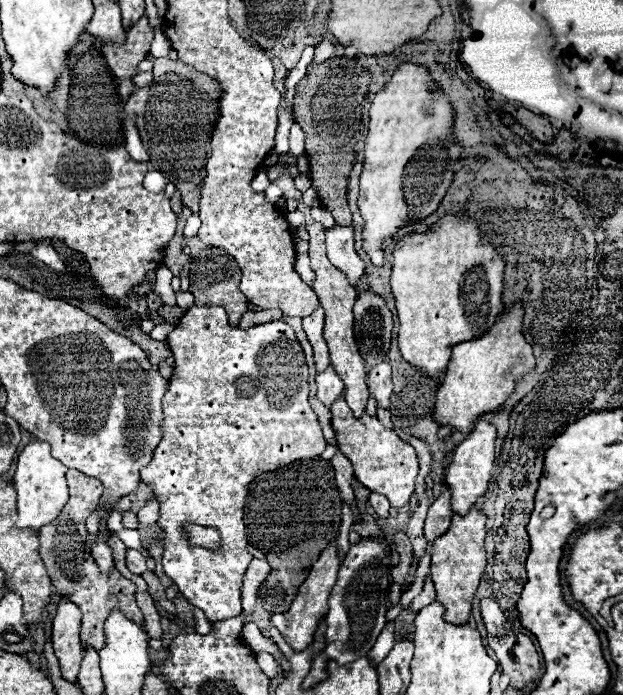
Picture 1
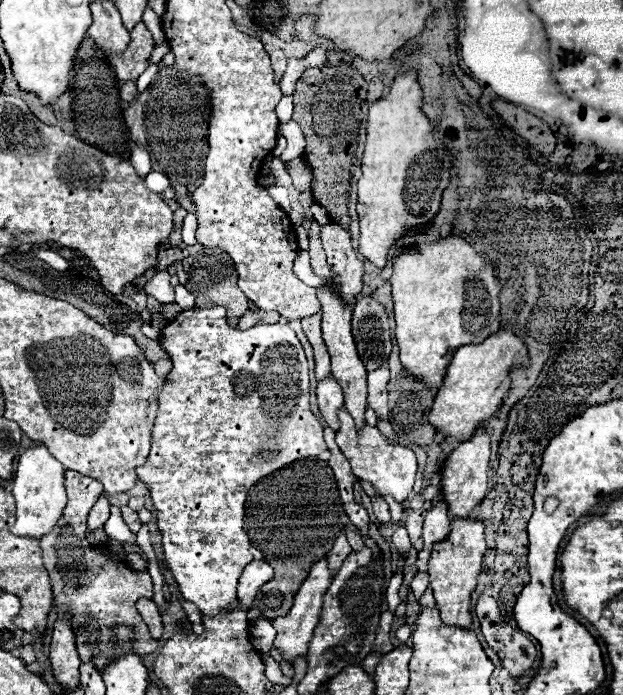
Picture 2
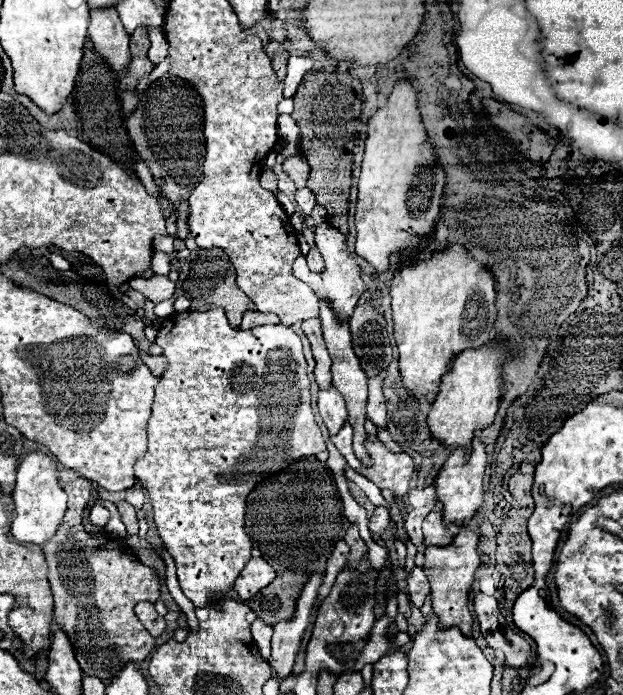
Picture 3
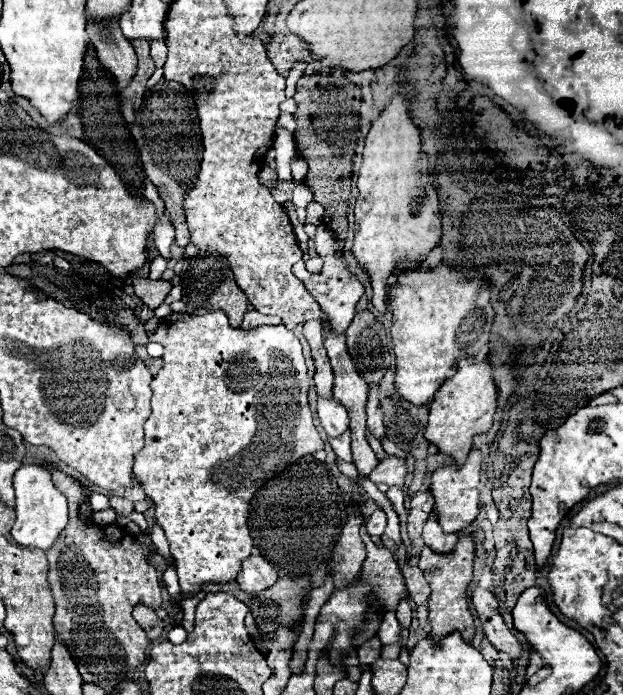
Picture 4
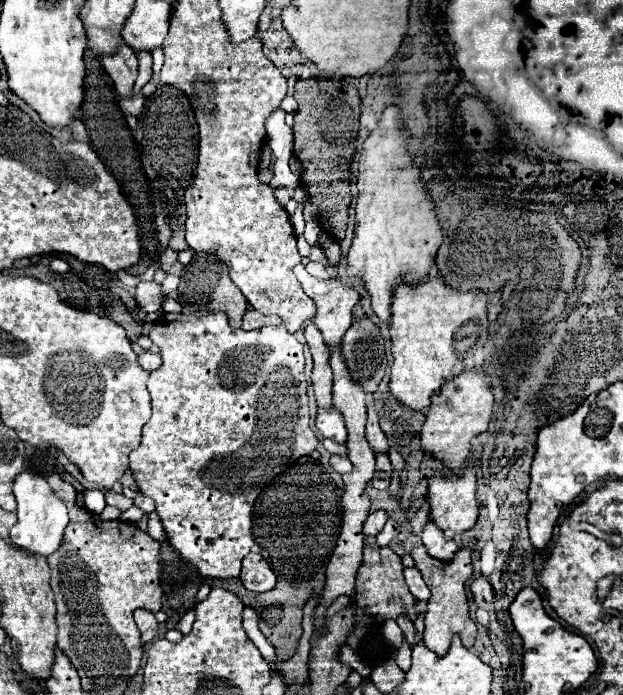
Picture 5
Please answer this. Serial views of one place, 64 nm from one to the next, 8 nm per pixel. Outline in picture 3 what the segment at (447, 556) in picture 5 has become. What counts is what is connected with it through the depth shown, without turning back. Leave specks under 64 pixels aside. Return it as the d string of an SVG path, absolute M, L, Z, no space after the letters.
M432 510L426 516L422 530L424 530L424 544L426 546L448 546L448 544L452 544L454 536L456 536L456 532L452 528L442 526L442 512L440 510Z

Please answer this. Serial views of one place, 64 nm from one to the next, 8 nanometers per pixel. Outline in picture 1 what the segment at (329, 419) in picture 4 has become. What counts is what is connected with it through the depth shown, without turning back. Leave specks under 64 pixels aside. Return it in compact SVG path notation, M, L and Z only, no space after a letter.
M326 368L322 374L316 376L316 384L318 384L318 392L316 392L316 398L326 406L326 408L332 408L334 400L340 398L342 390L344 390L344 384L342 380L338 378L338 374L334 372L334 368Z

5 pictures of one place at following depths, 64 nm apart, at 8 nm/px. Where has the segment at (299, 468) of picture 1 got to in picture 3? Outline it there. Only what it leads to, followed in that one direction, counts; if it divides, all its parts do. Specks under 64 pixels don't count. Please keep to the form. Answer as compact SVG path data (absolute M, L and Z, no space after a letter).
M306 456L278 474L272 474L260 482L250 498L246 512L246 532L250 534L254 546L262 552L268 564L274 564L276 580L260 590L246 604L256 612L258 618L268 626L276 626L280 620L290 620L296 612L296 602L302 588L312 574L322 574L338 540L342 540L348 518L342 512L342 498L334 482L334 474L326 462L316 460L316 456Z

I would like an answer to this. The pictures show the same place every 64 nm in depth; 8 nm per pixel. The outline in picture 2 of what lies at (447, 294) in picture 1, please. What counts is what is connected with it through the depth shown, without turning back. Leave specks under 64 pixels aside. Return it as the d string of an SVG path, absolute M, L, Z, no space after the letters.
M446 236L446 238L440 238L438 242L434 244L420 244L418 248L408 248L404 250L400 256L394 258L394 274L390 278L390 284L392 284L392 298L394 298L394 320L396 320L396 342L400 346L400 362L402 366L406 368L408 376L416 378L416 380L422 380L428 388L440 388L442 386L442 378L446 374L446 368L448 368L448 362L452 360L454 352L460 348L460 346L466 346L466 344L480 344L484 342L492 332L496 332L498 328L498 316L500 316L500 300L498 300L498 292L500 292L500 282L496 278L496 268L490 264L488 258L484 256L478 256L474 252L474 248L460 236Z

